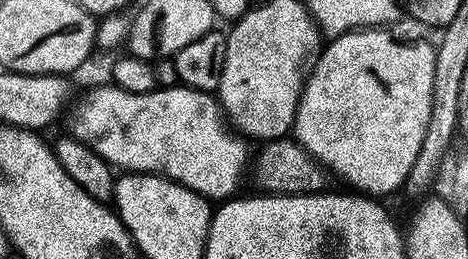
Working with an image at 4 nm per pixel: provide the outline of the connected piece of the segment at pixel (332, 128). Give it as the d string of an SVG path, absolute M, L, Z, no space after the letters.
M368 28L365 30L351 30L347 34L332 37L323 47L313 72L307 76L303 88L303 95L299 101L299 107L295 113L295 124L293 127L294 141L304 146L310 154L322 165L327 167L332 175L344 178L348 187L362 192L367 196L383 196L379 194L391 194L404 185L406 178L417 160L418 152L421 150L422 141L425 140L426 129L429 128L430 110L433 108L433 82L436 47L427 42L398 42L391 35L392 31L387 28Z

